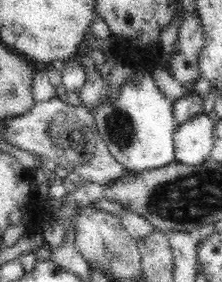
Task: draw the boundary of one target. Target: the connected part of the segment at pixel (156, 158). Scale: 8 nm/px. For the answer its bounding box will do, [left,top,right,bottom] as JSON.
[94,73,175,174]

